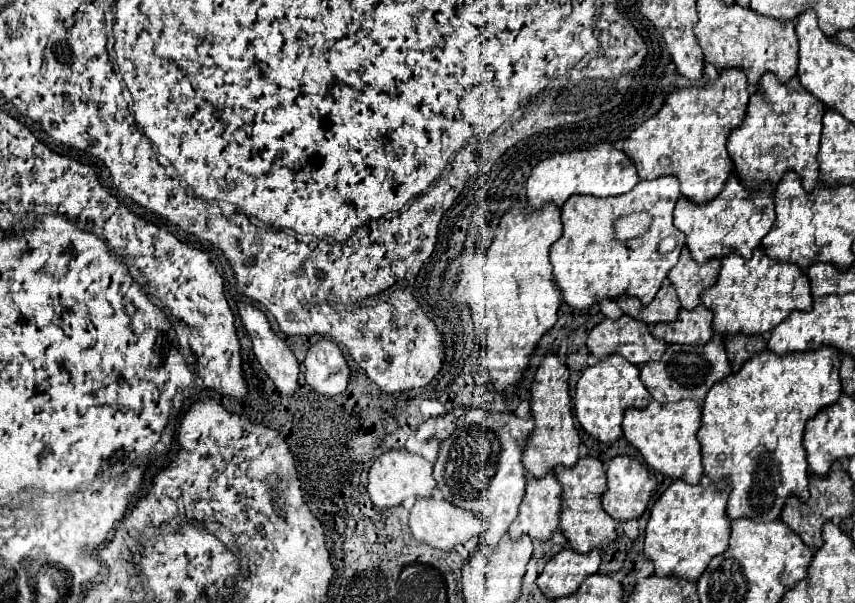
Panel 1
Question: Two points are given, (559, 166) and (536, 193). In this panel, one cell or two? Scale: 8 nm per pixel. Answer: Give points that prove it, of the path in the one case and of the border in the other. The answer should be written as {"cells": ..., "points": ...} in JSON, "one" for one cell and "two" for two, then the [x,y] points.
{"cells":"one","points":[[546,176]]}

